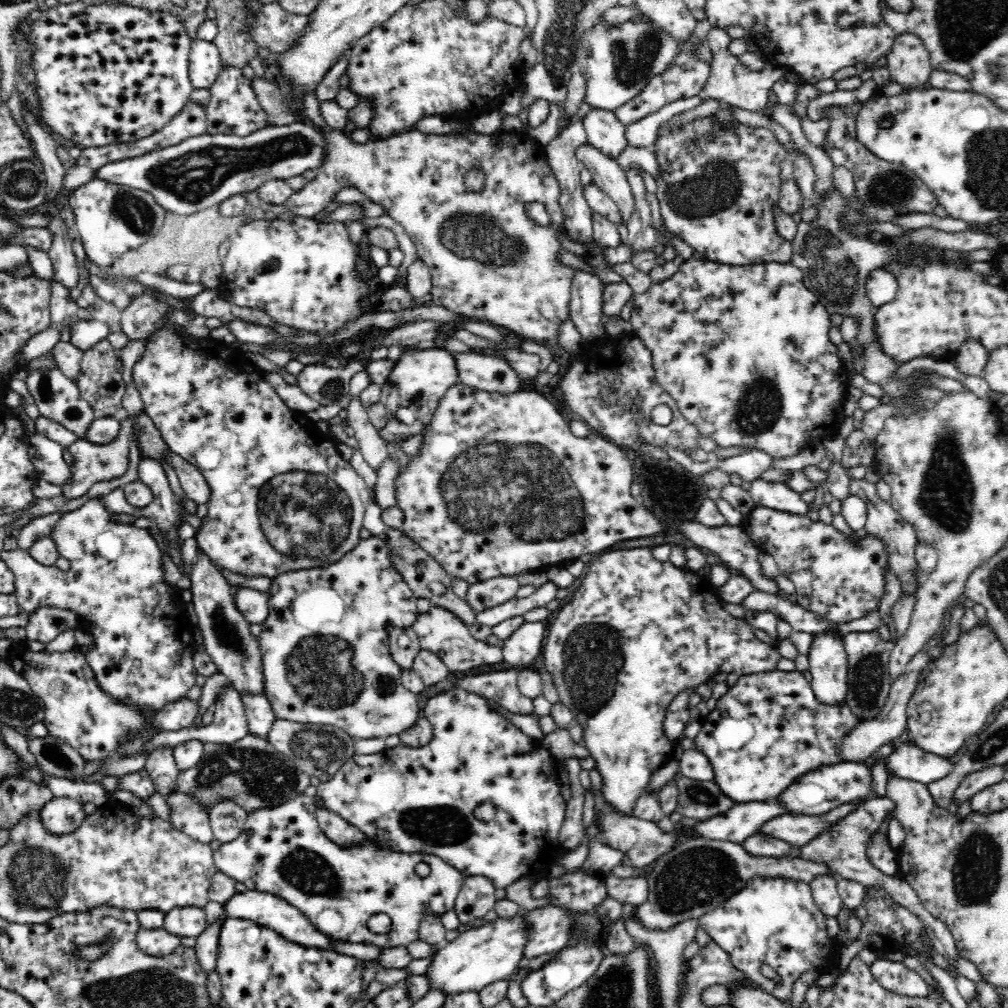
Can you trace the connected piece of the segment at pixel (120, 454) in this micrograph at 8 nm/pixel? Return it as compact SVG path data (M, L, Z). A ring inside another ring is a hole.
M125 419L121 422L119 435L110 444L98 445L86 438L77 439L67 446L68 452L73 457L73 463L68 465L68 478L62 484L58 484L61 486L61 494L66 498L80 498L92 488L94 483L124 476L128 472L129 463L128 436L130 436L130 421Z

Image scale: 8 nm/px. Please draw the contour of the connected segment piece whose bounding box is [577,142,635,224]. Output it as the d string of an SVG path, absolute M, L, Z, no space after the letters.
M588 142L577 148L577 157L582 166L591 170L593 181L616 203L622 222L626 224L635 209L635 198L626 173L614 159Z

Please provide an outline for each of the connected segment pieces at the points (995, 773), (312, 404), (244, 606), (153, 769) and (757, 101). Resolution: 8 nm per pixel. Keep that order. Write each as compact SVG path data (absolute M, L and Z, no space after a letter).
M992 766L992 768L986 768L986 770L972 772L970 776L966 776L962 780L959 788L956 788L952 801L957 803L958 808L960 808L963 803L970 801L984 788L1003 782L1007 778L1005 768L1005 766Z
M268 372L265 379L276 389L276 393L288 408L298 412L298 414L306 414L321 406L320 403L304 394L300 386L288 383L279 373Z
M249 587L240 589L234 596L235 605L248 623L260 626L268 618L270 605L268 591L258 591Z
M157 746L145 759L145 770L161 796L169 796L176 789L175 781L180 771L172 746Z
M714 26L710 29L707 39L704 41L712 51L714 62L711 65L711 72L708 80L701 90L699 96L703 100L720 100L742 108L742 110L750 110L756 112L762 110L766 106L766 100L772 91L772 84L776 80L783 78L786 70L783 67L768 63L764 72L756 72L749 70L745 65L740 63L736 58L728 53L728 46L732 42L732 37L727 33L726 28Z

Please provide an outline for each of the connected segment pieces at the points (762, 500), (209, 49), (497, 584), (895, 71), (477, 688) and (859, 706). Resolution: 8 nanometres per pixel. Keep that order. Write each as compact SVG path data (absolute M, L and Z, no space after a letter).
M756 479L751 483L750 496L757 506L764 506L793 515L807 515L809 505L801 494L794 492L787 484L777 481Z
M198 38L190 43L188 79L192 88L210 88L223 66L218 47Z
M494 576L471 584L464 600L479 613L514 598L520 585L517 576Z
M897 35L886 57L890 80L902 85L904 91L930 86L930 73L934 70L930 63L930 53L916 35Z
M514 669L466 676L457 682L457 687L498 703L514 714L526 715L534 712L532 699L519 691L517 672Z
M877 630L849 632L842 639L849 664L845 702L860 720L872 720L880 714L889 696L891 684L886 666L895 643L880 636Z

